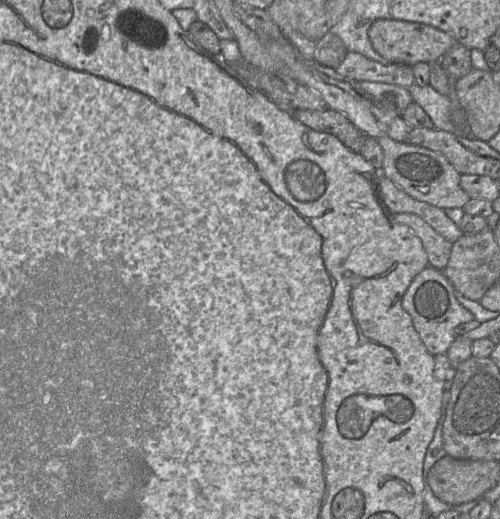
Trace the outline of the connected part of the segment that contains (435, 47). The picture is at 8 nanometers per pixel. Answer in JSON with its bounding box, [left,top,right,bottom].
[368,19,457,66]

